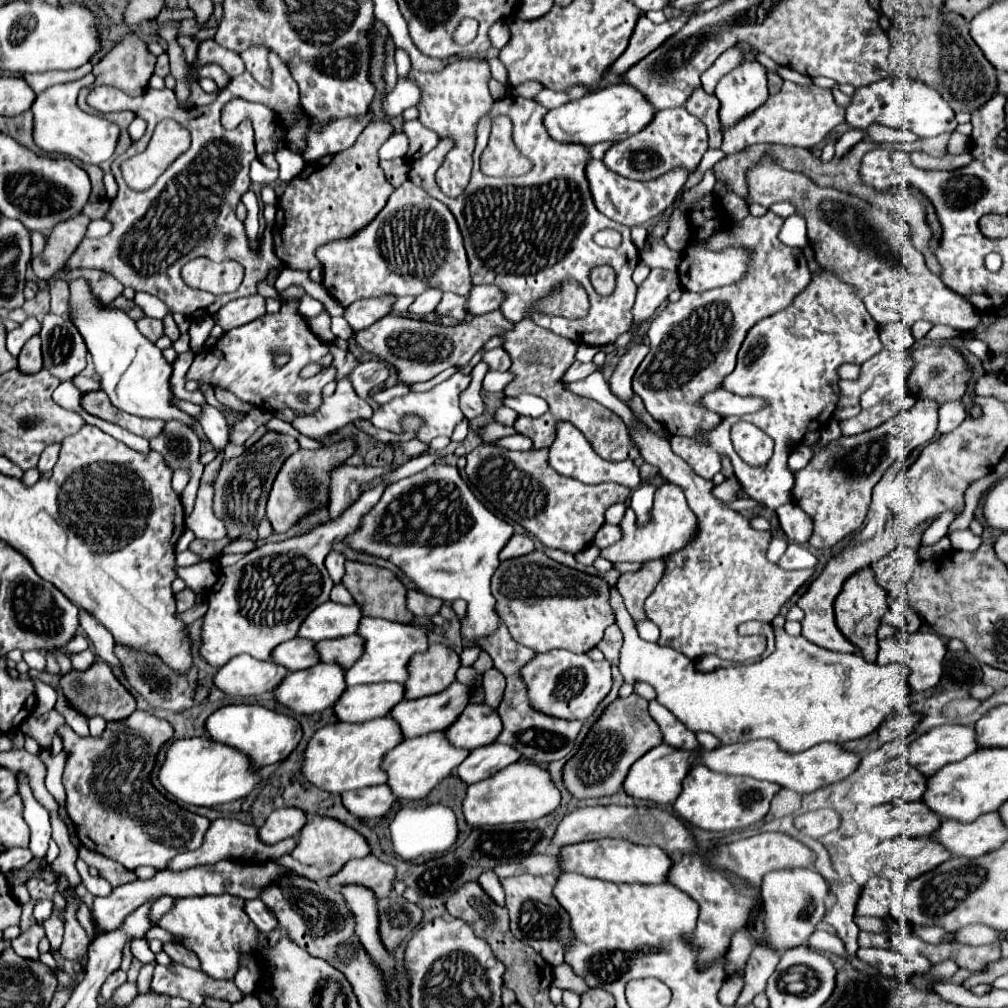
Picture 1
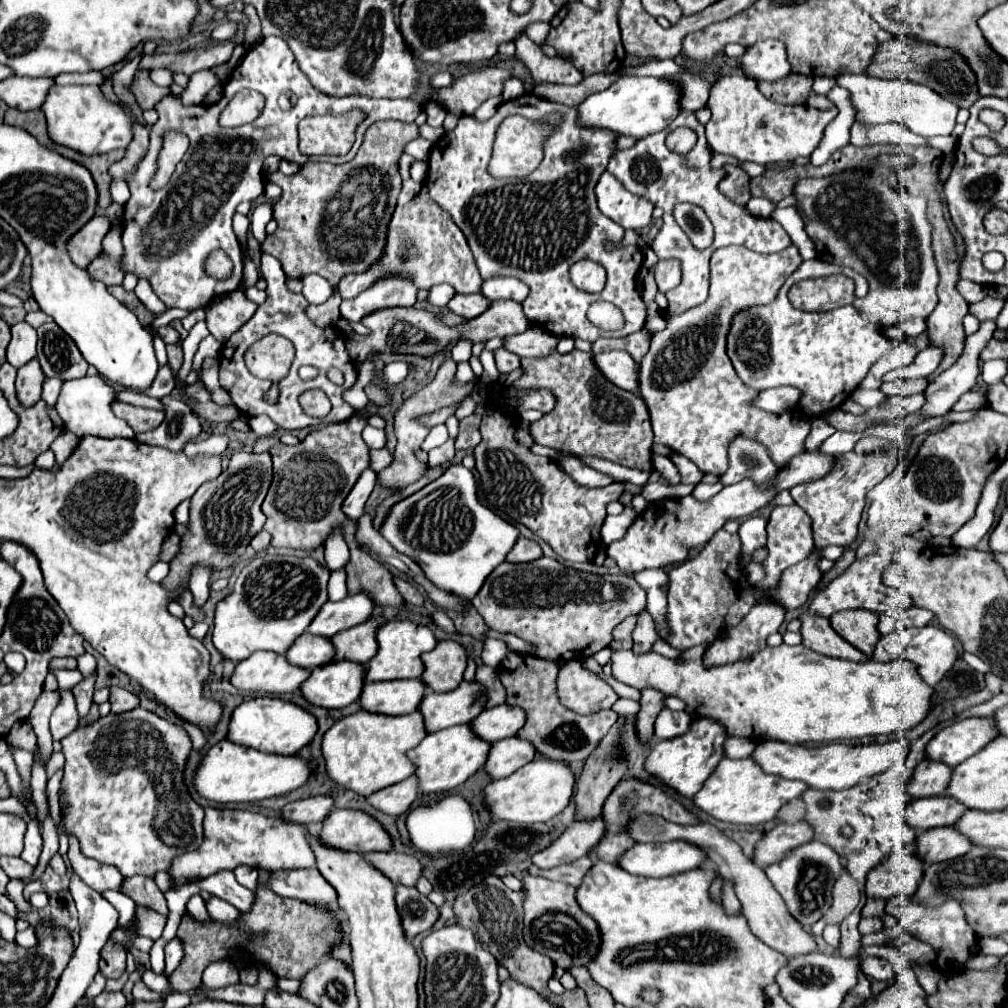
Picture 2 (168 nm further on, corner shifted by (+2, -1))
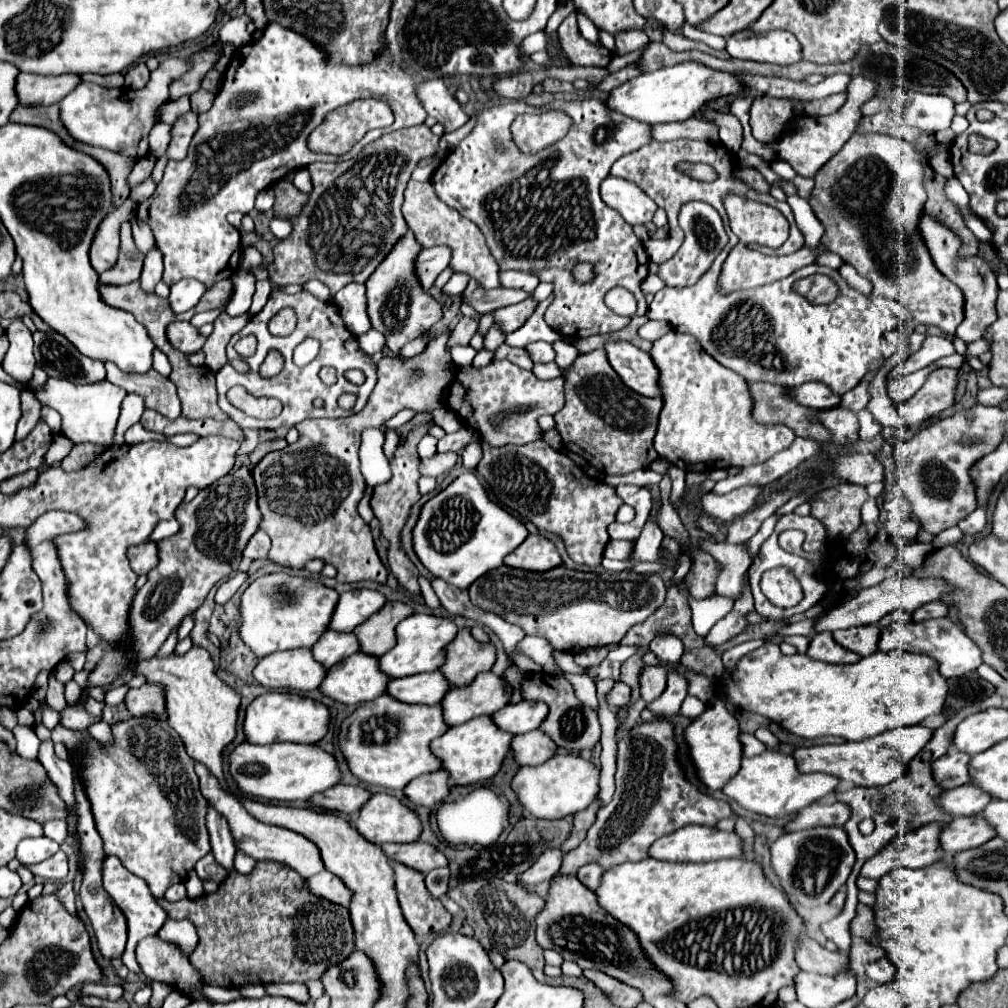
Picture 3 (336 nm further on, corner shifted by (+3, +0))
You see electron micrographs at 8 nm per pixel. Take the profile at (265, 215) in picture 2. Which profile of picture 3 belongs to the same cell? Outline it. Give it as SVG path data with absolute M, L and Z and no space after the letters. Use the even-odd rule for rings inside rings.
M273 219L269 227L277 237L288 237L292 232L291 223L287 220Z

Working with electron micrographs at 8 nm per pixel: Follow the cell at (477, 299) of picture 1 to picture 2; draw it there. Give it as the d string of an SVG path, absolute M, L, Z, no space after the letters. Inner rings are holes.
M490 278L484 282L482 286L482 294L490 300L516 300L516 302L522 302L530 290L528 290L528 284L520 282L518 278Z

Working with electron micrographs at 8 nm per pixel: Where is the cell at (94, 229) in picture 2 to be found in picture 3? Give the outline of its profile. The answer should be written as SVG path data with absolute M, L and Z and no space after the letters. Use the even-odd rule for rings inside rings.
M121 205L113 209L101 221L89 251L91 265L97 273L103 273L103 269L115 265L115 257L119 251L119 225L127 219L131 219L131 205Z

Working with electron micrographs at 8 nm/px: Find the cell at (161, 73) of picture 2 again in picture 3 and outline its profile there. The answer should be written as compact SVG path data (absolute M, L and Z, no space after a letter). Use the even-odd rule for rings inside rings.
M167 57L159 63L159 67L150 74L149 83L135 91L135 89L105 89L95 83L79 83L63 101L59 103L59 119L69 131L69 135L81 143L93 147L105 147L127 155L131 159L141 159L147 155L147 135L155 125L155 111L159 105L169 101L169 85L173 79L179 79L187 71L191 71L193 59L191 57Z

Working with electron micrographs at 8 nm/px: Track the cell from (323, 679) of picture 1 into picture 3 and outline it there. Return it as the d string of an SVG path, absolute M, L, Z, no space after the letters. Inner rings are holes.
M353 653L349 659L327 669L319 691L339 703L357 705L373 701L387 689L387 677L379 673L377 657Z

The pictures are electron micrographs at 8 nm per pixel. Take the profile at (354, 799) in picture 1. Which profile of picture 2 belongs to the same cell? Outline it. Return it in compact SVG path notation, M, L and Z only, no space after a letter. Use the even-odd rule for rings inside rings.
M410 776L410 778L406 778L406 780L398 782L398 784L392 784L392 786L384 788L384 790L378 790L376 794L372 794L368 798L368 802L374 808L378 808L378 810L382 810L386 814L398 816L398 814L408 812L410 806L420 796L422 796L420 794L420 784L416 782L416 776Z

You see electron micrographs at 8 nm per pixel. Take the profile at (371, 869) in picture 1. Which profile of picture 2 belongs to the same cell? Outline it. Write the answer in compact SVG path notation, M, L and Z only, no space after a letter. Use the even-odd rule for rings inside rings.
M372 852L366 854L368 862L374 864L380 872L384 872L394 884L416 886L418 878L422 876L422 862L412 854L400 852Z

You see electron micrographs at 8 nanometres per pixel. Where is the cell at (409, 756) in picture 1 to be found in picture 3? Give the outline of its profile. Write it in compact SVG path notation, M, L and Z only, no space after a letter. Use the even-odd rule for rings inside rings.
M475 717L463 725L449 727L447 733L433 739L429 747L431 753L441 761L453 785L473 785L491 779L499 771L503 757L509 751L509 741L511 735L503 733L491 717Z

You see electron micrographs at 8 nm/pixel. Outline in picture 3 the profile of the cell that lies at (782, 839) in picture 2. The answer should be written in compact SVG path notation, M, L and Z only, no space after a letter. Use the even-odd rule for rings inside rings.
M811 803L809 807L801 809L791 823L785 825L785 833L811 827L841 827L847 819L849 819L849 809L843 803L831 803L831 805Z

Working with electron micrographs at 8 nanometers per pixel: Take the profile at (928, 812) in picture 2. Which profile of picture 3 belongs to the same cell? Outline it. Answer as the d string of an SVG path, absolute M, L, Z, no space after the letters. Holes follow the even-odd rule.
M967 783L949 791L939 793L939 807L953 815L953 817L971 817L983 811L983 805L987 805L991 797L987 797L981 789L975 789L975 785Z

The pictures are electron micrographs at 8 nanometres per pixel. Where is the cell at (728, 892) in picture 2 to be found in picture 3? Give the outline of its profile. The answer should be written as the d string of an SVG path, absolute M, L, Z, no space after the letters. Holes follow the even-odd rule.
M736 817L735 832L743 841L743 851L748 853L752 850L755 833L751 826L741 817Z

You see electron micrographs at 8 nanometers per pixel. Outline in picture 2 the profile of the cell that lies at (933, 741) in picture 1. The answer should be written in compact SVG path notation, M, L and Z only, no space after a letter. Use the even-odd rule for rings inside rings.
M992 716L988 718L966 718L958 720L940 730L928 744L928 758L958 766L966 758L974 756L986 744L990 744L1000 732Z

